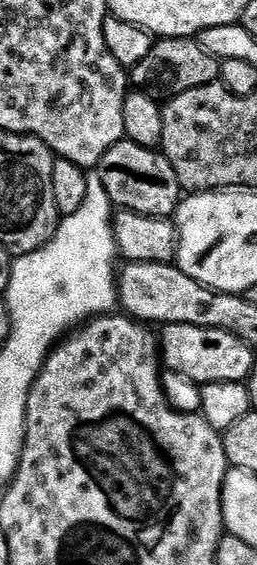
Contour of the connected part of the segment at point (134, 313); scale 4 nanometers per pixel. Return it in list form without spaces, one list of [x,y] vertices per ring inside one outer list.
[[[126,262],[117,271],[116,285],[118,287],[118,306],[121,307],[129,317],[143,323],[162,322],[166,326],[199,326],[200,328],[216,328],[227,330],[230,326],[238,328],[238,297],[237,294],[218,294],[209,290],[204,284],[192,280],[192,276],[178,269],[177,265],[164,262]]]

